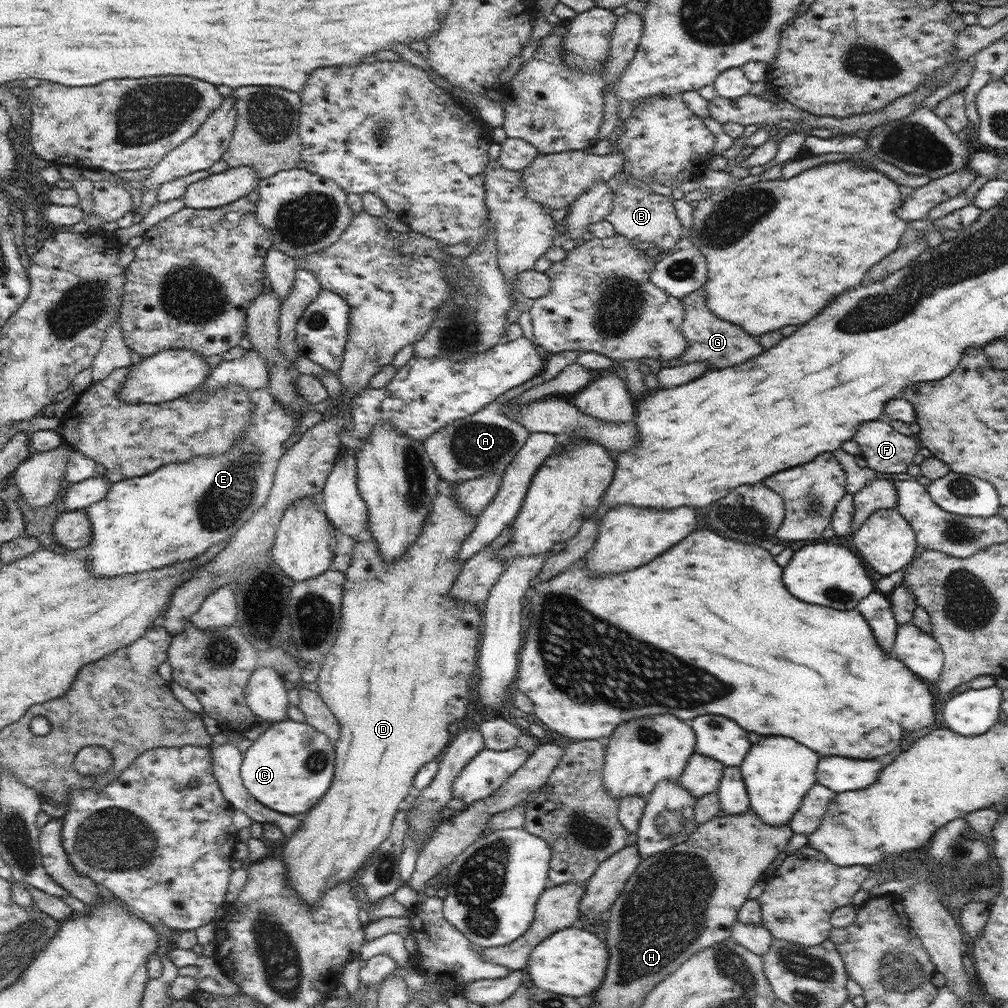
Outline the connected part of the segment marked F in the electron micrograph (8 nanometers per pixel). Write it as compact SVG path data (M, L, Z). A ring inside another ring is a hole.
M887 419L864 422L853 436L860 445L861 456L872 470L883 473L901 473L913 464L920 449L915 437L894 430Z

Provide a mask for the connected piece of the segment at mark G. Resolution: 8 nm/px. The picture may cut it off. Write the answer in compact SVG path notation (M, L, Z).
M699 288L681 299L685 308L682 332L688 346L679 356L678 364L685 362L707 362L709 369L724 369L734 365L741 365L744 360L754 358L764 352L760 341L754 336L746 334L740 326L725 321L716 316L707 305L707 294L704 288Z

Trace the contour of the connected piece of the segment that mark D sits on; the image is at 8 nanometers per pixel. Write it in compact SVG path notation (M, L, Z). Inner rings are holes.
M448 481L446 494L438 494L433 498L432 510L426 515L420 538L414 542L402 558L398 558L392 564L386 564L380 556L380 550L376 546L376 542L371 538L371 535L366 534L362 540L358 541L354 550L352 550L352 562L350 568L345 573L345 583L343 586L343 600L340 628L329 652L326 653L324 662L321 664L317 678L319 686L318 694L323 698L323 701L328 705L328 708L337 718L341 728L341 735L338 742L335 744L335 773L334 782L330 786L330 790L324 794L324 798L320 798L320 802L308 812L306 816L306 824L302 824L297 828L293 835L288 838L284 846L283 856L280 857L287 866L287 879L291 887L300 895L309 905L315 905L320 897L330 890L336 883L340 881L348 881L352 874L359 868L364 868L366 862L373 857L374 852L378 850L380 844L386 840L386 837L391 831L393 820L399 812L402 800L408 794L413 793L412 786L418 770L428 761L434 760L444 748L450 743L450 731L448 726L464 718L466 714L466 706L468 706L468 680L477 671L477 654L479 649L480 638L480 622L483 620L481 607L475 604L460 604L450 596L450 588L456 580L456 576L460 575L463 562L458 562L456 557L462 549L462 543L466 541L477 525L477 517L468 514L468 511L457 501L455 497L455 488L458 482Z

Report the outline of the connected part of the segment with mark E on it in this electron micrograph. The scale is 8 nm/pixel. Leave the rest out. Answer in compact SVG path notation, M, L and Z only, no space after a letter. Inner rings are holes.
M268 386L252 389L249 395L255 404L253 422L228 454L220 458L192 458L186 464L165 464L150 474L111 483L106 498L85 508L92 527L88 567L94 576L116 578L190 561L234 535L268 500L280 457L284 454L284 442L294 433L294 418L275 400Z

